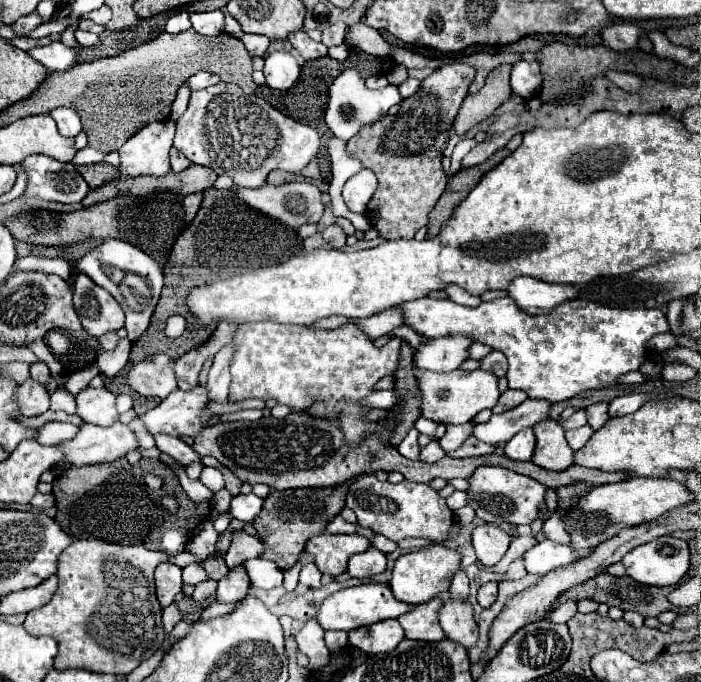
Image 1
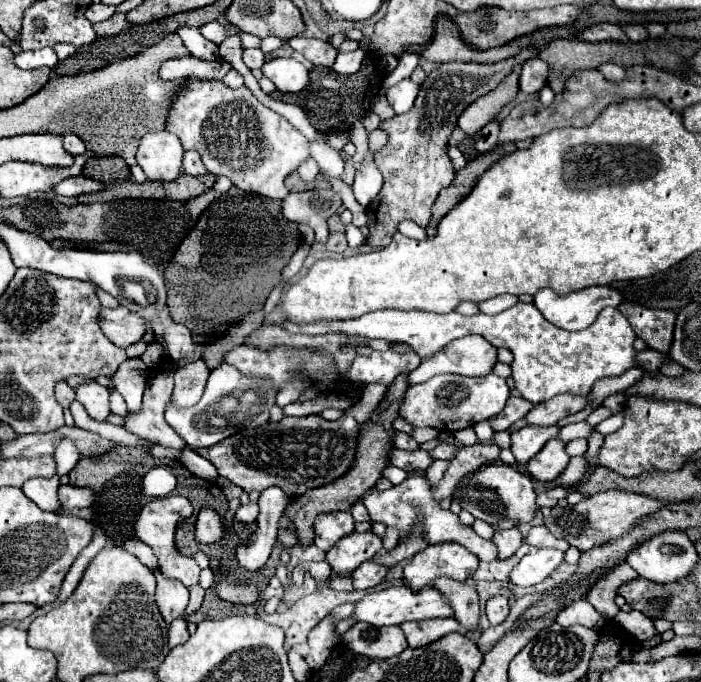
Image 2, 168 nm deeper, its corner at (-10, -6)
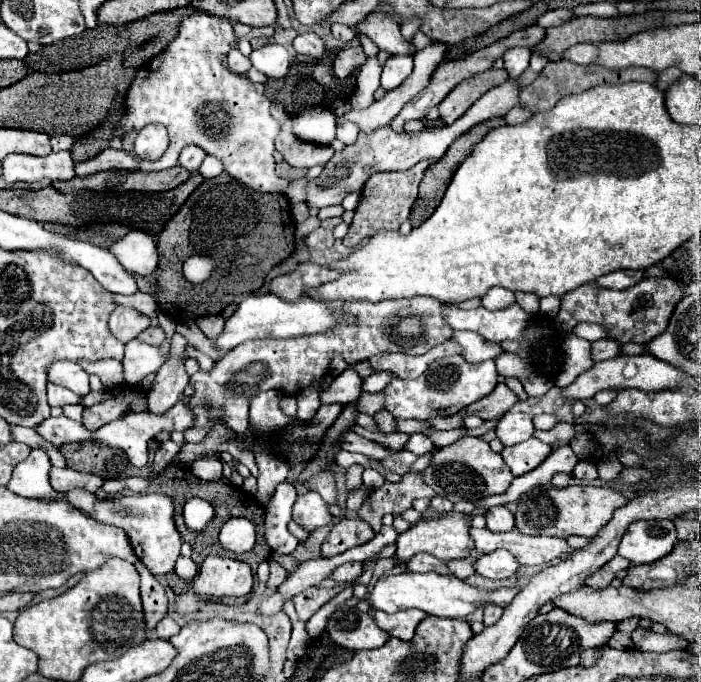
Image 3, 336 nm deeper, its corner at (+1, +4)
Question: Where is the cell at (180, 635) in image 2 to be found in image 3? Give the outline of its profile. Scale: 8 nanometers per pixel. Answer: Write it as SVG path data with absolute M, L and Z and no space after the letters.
M166 616L166 618L162 618L162 620L156 624L154 632L156 632L156 636L158 636L158 638L168 640L170 636L174 636L174 634L178 634L178 632L180 632L180 624L178 624L178 620L174 620L174 618Z

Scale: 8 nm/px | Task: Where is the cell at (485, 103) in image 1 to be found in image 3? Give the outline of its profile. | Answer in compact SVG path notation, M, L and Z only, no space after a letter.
M492 68L492 70L486 70L484 74L478 74L476 78L468 78L460 82L460 86L456 86L456 90L452 90L452 94L448 94L444 102L440 102L438 106L440 118L446 124L456 122L482 94L486 94L494 86L500 86L506 80L508 80L508 72L504 68L502 70Z

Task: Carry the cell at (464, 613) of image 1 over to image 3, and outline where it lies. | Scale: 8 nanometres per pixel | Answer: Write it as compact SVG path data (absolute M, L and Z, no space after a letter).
M416 554L412 558L412 562L406 564L408 570L412 572L436 572L436 574L446 574L446 576L452 576L452 572L448 570L446 562L430 556L430 554Z

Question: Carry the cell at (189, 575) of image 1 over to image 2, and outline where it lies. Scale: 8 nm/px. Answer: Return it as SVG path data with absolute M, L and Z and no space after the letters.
M165 496L165 498L159 498L159 500L151 500L149 504L145 504L139 512L139 516L135 518L135 524L133 524L133 530L135 530L135 536L145 542L147 546L153 548L157 560L159 560L159 570L165 578L169 580L179 580L181 584L185 584L187 588L189 586L195 586L197 580L199 580L199 572L201 568L197 566L197 562L193 558L187 558L187 556L181 556L177 546L175 546L175 530L177 530L177 522L179 518L189 518L193 512L191 508L191 502L183 496Z

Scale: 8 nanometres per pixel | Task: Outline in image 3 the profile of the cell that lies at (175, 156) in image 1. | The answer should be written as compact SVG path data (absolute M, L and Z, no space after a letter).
M186 146L182 152L180 152L180 166L184 166L186 170L190 172L196 172L202 164L202 160L206 158L206 152L196 148L196 146Z

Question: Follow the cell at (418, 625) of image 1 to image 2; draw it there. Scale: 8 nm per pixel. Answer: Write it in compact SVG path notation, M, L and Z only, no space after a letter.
M433 618L433 620L421 620L421 622L403 622L399 626L405 632L405 638L411 648L427 646L439 638L443 638L449 632L461 632L467 634L469 630L457 624L453 618Z

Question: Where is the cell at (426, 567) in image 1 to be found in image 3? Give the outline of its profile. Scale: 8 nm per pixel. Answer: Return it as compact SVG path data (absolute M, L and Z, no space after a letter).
M452 512L452 514L448 514L444 518L438 518L438 520L426 520L426 522L420 520L412 528L402 532L400 538L396 540L396 558L402 564L406 564L418 552L432 554L432 556L436 556L444 562L458 560L458 558L468 558L474 550L474 542L468 534L468 528L470 528L470 522L466 522L460 512Z

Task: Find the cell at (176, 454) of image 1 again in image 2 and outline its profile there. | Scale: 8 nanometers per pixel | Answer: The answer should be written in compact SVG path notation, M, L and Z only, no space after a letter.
M173 362L171 366L165 368L165 372L159 372L147 382L141 410L137 414L127 414L123 428L155 444L183 450L185 448L183 440L179 438L177 432L173 432L173 428L163 418L171 392L173 392L173 372L175 370L177 370L177 364Z

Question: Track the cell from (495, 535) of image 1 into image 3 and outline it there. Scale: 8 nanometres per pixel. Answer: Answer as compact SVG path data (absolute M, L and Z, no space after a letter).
M506 506L490 508L486 514L486 528L492 532L510 532L514 528L514 516Z

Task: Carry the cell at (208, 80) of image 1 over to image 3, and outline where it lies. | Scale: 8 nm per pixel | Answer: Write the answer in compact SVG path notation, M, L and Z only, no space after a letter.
M232 50L232 52L228 54L228 64L230 64L232 72L236 72L236 74L240 74L240 72L248 72L248 70L252 68L250 60L248 60L246 56L242 56L238 50Z

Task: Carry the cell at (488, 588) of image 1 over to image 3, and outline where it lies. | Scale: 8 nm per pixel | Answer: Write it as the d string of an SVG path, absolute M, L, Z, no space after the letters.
M486 604L484 606L484 624L492 626L498 618L502 616L502 608L498 608L496 604Z

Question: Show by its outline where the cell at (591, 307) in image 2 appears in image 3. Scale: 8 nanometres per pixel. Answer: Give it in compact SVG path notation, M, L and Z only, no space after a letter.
M616 270L610 274L604 274L594 280L596 286L600 288L610 288L610 290L624 290L644 278L644 270Z

